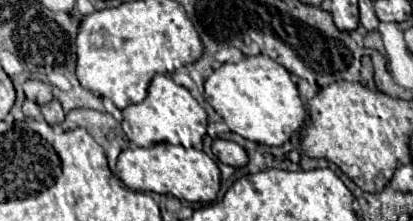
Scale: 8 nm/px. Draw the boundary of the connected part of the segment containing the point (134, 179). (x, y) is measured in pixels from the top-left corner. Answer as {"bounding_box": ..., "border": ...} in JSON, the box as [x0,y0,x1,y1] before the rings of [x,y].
{"bounding_box":[116,144,220,204],"border":[[[156,144],[152,148],[126,148],[118,156],[116,176],[130,188],[138,192],[158,192],[172,194],[178,200],[202,202],[208,204],[216,200],[220,190],[220,170],[216,162],[200,150],[174,146],[174,144]]]}

